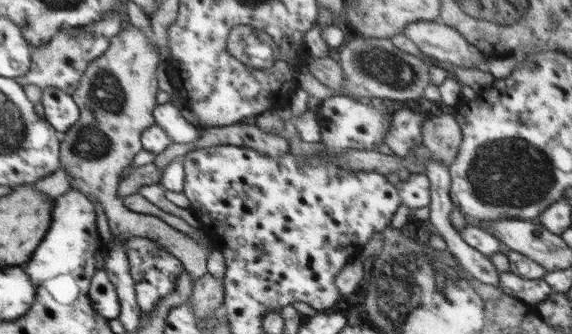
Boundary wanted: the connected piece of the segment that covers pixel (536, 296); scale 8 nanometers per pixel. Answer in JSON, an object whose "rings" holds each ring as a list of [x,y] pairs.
{"rings":[[[511,271],[499,273],[498,288],[507,295],[516,297],[526,305],[537,306],[546,300],[546,297],[553,291],[550,285],[542,279],[526,280],[520,278]]]}

